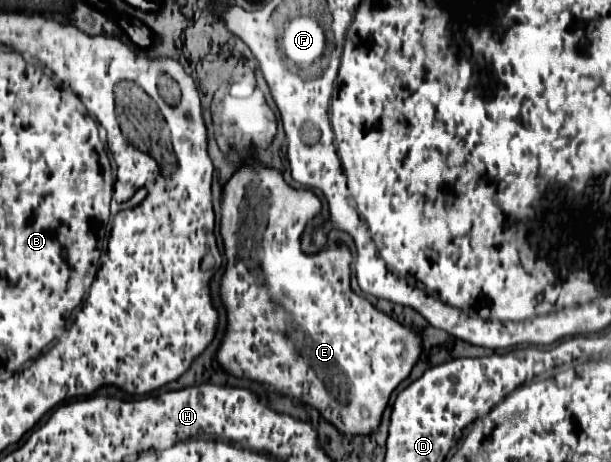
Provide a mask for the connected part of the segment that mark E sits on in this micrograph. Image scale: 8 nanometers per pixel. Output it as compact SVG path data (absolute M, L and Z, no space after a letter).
M245 159L241 163L241 167L233 173L233 177L223 185L219 233L223 237L223 249L225 249L227 265L225 265L225 273L221 277L221 283L219 283L219 295L221 295L221 303L225 305L225 311L227 311L227 327L225 327L221 347L219 347L217 355L215 355L215 359L233 377L239 377L239 379L247 377L251 381L271 385L277 393L289 395L289 397L297 399L299 403L315 407L327 419L331 417L331 425L337 427L337 431L343 433L343 435L371 435L381 425L381 417L383 417L383 411L387 407L387 401L389 401L393 389L403 379L409 377L413 365L417 363L417 359L421 355L421 335L413 327L405 327L399 321L391 319L387 313L375 309L365 297L357 295L351 289L351 249L345 243L329 243L327 247L323 247L319 253L313 253L313 255L307 255L307 253L301 251L301 235L305 233L307 225L319 213L321 213L321 201L313 191L293 189L291 185L285 183L279 169L267 167L267 165L263 165L259 161L253 161L253 159Z

